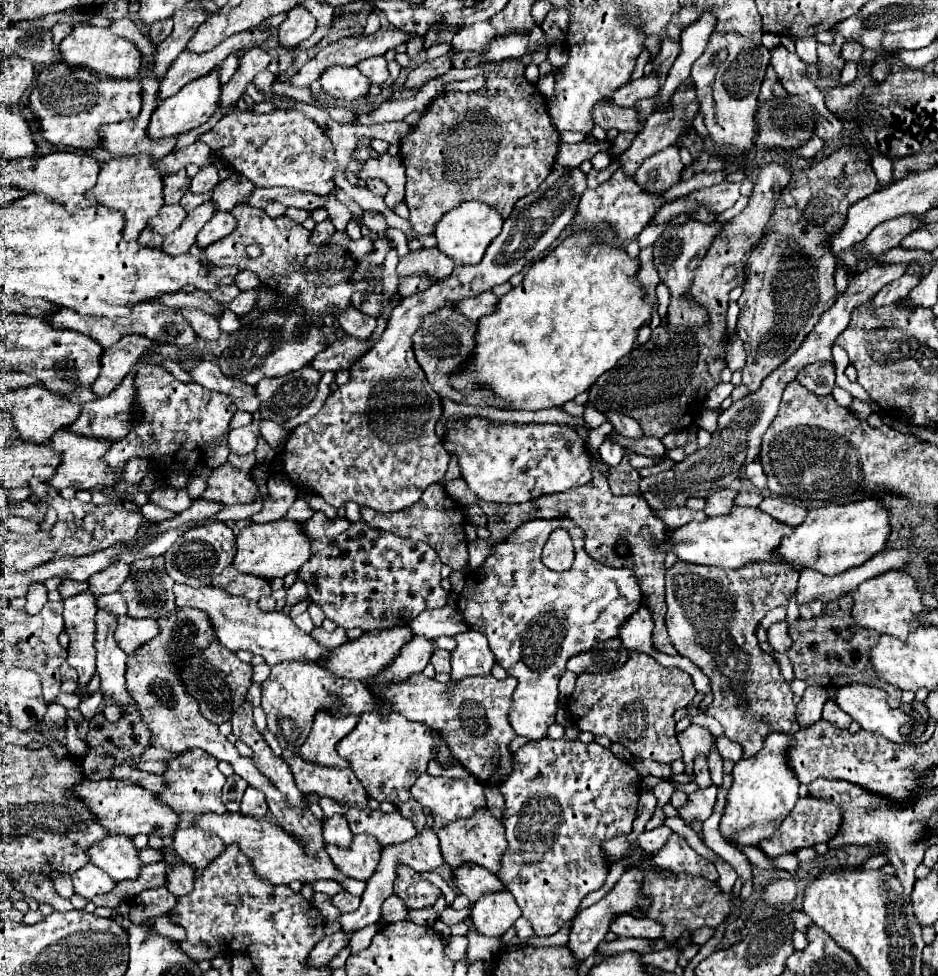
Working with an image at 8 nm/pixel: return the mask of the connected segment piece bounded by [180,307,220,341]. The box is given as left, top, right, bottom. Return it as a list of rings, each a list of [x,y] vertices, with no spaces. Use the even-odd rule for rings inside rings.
[[[182,307],[180,313],[182,313],[182,317],[192,325],[192,329],[194,329],[200,337],[204,337],[204,339],[208,339],[208,341],[218,339],[218,335],[220,335],[218,319],[214,319],[214,317],[208,315],[208,313],[202,313],[202,311],[198,311],[198,309],[188,309],[188,307]]]

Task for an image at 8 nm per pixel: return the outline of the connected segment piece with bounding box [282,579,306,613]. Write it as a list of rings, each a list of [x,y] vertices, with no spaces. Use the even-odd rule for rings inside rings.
[[[296,579],[296,583],[286,591],[288,595],[286,595],[286,605],[284,605],[284,613],[290,613],[290,609],[296,605],[296,601],[302,597],[302,595],[306,595],[306,585],[304,585],[304,581],[302,579]]]

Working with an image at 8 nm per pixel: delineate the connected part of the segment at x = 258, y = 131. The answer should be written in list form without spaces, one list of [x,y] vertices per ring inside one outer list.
[[[232,109],[224,115],[210,131],[202,133],[198,141],[206,143],[216,157],[222,157],[224,149],[230,149],[230,165],[244,173],[258,187],[288,187],[294,191],[308,191],[314,195],[328,195],[334,191],[334,145],[324,135],[324,131],[306,115],[298,111],[272,111],[264,115],[256,115],[252,111]]]

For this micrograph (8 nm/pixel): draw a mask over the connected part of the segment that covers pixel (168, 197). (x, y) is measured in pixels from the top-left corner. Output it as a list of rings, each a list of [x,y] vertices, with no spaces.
[[[186,171],[164,177],[164,205],[178,203],[180,197],[188,191],[188,187],[190,187],[190,179],[186,177]]]

